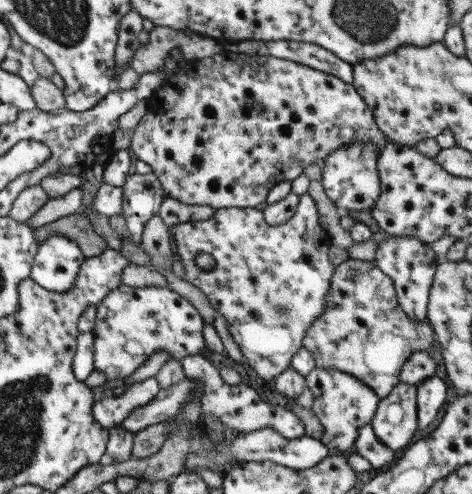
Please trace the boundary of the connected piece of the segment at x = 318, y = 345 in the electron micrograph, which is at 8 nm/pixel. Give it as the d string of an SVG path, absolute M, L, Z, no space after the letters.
M349 258L334 266L331 286L326 295L326 311L320 319L316 319L308 331L304 333L303 347L314 356L316 367L326 370L340 370L363 381L379 396L386 398L393 388L400 383L402 365L414 351L428 351L436 340L434 328L430 320L412 322L402 310L395 293L393 281L378 268L375 260L366 262Z

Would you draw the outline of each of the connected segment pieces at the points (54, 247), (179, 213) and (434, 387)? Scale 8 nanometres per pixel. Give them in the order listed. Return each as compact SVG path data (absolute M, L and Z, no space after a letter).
M54 234L41 242L29 277L46 290L66 292L74 288L84 259L84 253L76 242Z
M167 196L160 204L158 215L160 215L168 228L172 228L179 223L207 220L217 210L212 208L212 206L204 206L202 204L186 204L176 198Z
M437 375L424 379L417 385L417 416L418 428L426 429L430 426L442 404L446 402L447 386L442 378Z

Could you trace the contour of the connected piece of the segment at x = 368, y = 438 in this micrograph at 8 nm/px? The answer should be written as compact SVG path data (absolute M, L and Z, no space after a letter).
M366 424L358 429L354 447L353 452L369 460L373 469L390 465L390 463L394 463L394 458L396 458L394 451L376 438L371 424Z

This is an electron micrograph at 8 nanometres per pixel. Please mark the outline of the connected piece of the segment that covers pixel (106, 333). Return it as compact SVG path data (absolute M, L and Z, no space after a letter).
M122 283L119 288L108 292L109 294L102 300L97 307L94 337L94 368L104 372L108 380L123 380L134 373L138 367L142 366L146 359L153 352L166 350L170 358L182 360L188 355L198 355L206 348L204 341L204 319L194 308L194 305L177 292L170 288L157 288L148 286L148 288L132 288Z

